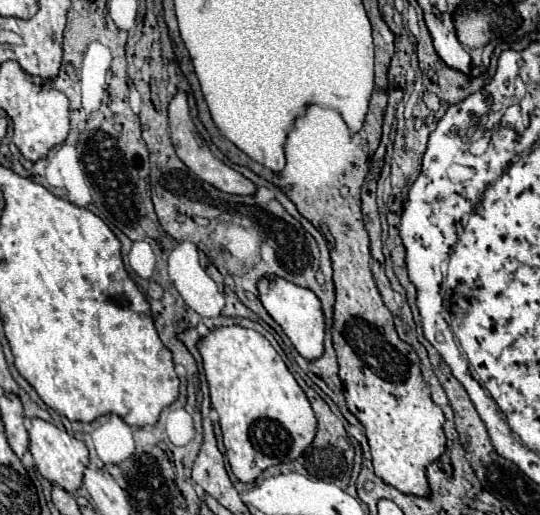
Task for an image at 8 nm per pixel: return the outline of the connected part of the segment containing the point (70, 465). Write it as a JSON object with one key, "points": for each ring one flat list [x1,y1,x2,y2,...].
{"points":[[32,419,30,427,30,453,34,457,34,465,40,471,42,477,46,477,50,483,56,483,64,487,68,493,76,493,76,489,82,485,84,469,88,465,88,449,82,441,76,437,68,435,64,429,58,429,56,425,42,421,42,419]]}

